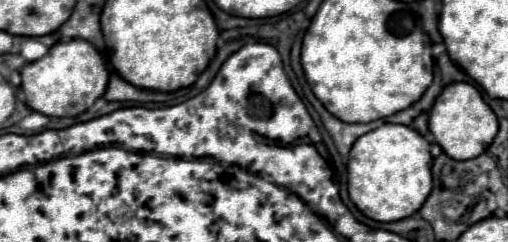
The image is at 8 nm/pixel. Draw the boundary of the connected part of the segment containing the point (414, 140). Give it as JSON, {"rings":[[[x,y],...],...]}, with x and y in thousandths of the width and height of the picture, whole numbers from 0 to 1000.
{"rings":[[[752,512],[705,570],[685,661],[685,802],[701,860],[740,917],[780,917],[827,868],[850,785],[843,579],[815,529]]]}

